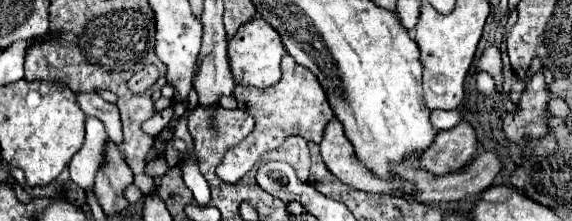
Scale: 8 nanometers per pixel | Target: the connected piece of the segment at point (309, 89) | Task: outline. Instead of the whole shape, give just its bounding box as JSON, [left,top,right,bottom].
[216,54,334,184]

